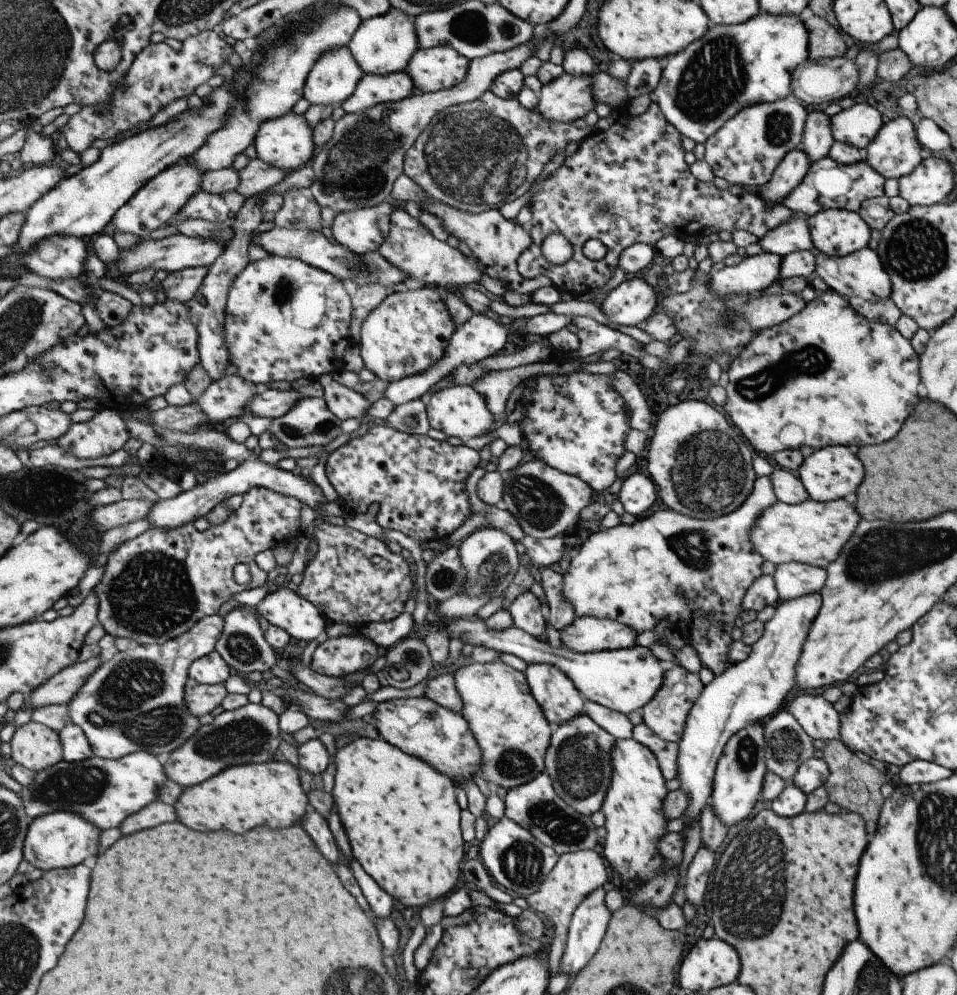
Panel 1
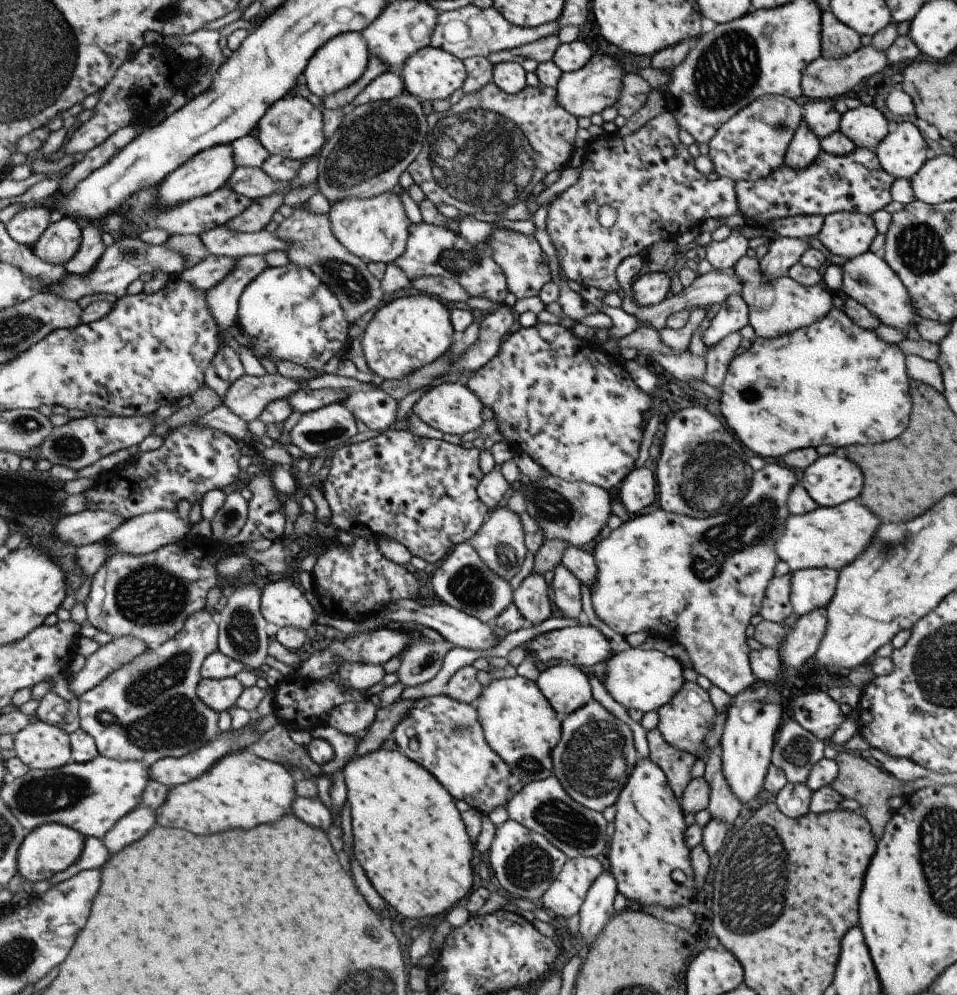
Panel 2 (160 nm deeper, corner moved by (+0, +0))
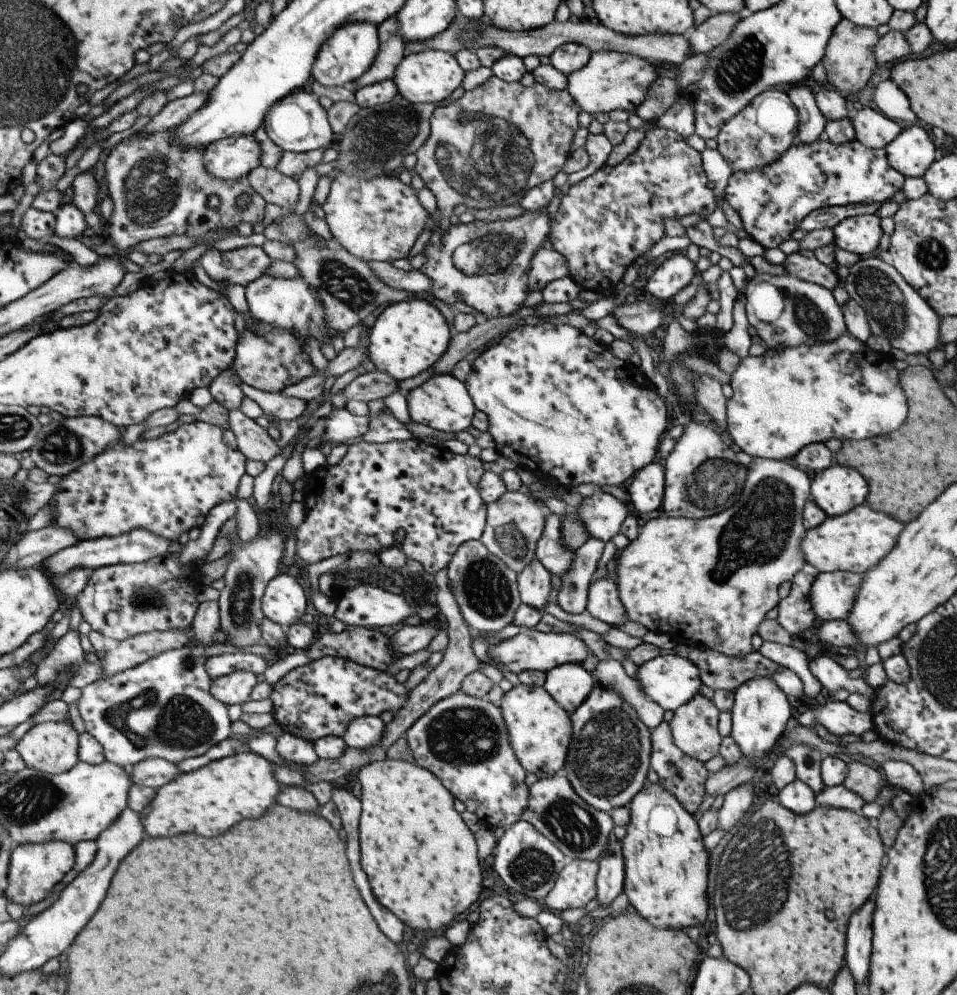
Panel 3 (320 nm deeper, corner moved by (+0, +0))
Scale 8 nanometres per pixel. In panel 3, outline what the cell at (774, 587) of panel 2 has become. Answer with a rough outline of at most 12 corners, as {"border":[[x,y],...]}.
{"border":[[803,564],[789,594],[777,602],[776,622],[789,635],[817,625],[809,588],[820,574]]}

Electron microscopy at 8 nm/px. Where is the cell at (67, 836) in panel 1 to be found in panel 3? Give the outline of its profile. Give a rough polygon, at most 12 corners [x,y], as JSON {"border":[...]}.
{"border":[[63,840],[21,844],[12,853],[9,902],[23,908],[51,895],[74,870]]}

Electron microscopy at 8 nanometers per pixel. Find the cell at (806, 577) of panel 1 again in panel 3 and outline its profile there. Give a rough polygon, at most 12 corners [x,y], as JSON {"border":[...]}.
{"border":[[820,573],[809,588],[817,622],[844,620],[861,574]]}

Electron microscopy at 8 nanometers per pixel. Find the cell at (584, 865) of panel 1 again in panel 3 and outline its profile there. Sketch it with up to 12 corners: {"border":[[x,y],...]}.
{"border":[[568,860],[540,903],[549,912],[595,897],[598,862]]}

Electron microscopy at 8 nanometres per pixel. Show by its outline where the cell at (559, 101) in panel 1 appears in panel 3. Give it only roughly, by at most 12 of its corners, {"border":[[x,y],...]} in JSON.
{"border":[[593,52],[565,90],[592,115],[630,114],[657,80],[647,60]]}

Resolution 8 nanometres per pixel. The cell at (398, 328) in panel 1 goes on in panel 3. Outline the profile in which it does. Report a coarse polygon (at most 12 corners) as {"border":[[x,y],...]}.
{"border":[[425,300],[389,303],[368,329],[375,369],[400,381],[431,368],[449,326]]}

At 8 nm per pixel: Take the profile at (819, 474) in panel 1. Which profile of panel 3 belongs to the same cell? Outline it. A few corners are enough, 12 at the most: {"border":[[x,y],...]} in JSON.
{"border":[[833,463],[810,481],[810,500],[826,515],[860,506],[868,485]]}

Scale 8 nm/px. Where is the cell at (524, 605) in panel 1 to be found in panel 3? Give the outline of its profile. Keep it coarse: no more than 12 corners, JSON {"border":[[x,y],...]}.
{"border":[[535,559],[516,574],[521,604],[543,613],[549,572]]}

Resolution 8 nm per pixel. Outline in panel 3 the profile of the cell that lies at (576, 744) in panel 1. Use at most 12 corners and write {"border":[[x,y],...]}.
{"border":[[597,684],[560,773],[608,814],[647,782],[650,730]]}

